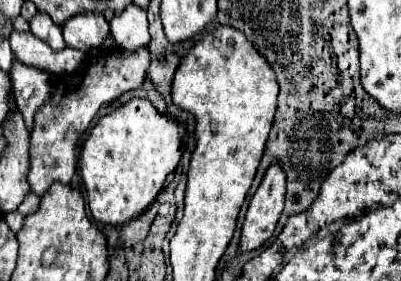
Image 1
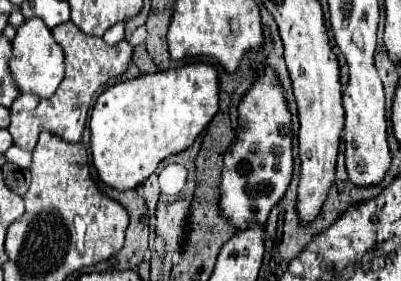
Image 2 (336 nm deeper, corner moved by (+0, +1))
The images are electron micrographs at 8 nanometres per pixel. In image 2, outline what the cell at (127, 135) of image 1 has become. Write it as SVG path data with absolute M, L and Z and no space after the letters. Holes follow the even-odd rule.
M211 63L139 75L105 89L91 113L91 155L99 179L113 189L139 187L157 165L185 151L217 113L219 81Z

